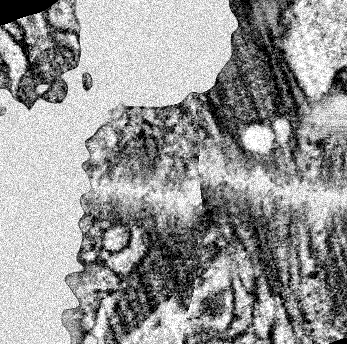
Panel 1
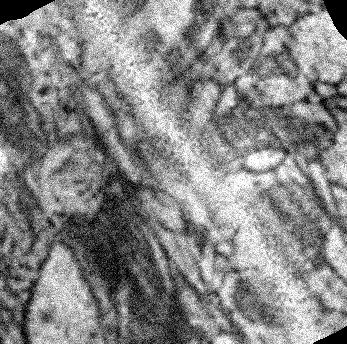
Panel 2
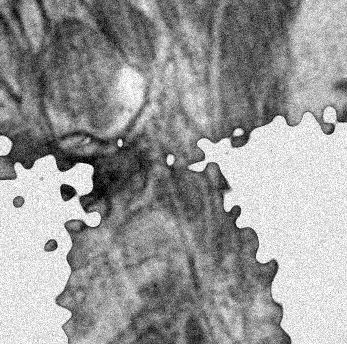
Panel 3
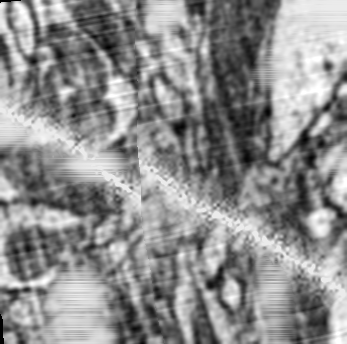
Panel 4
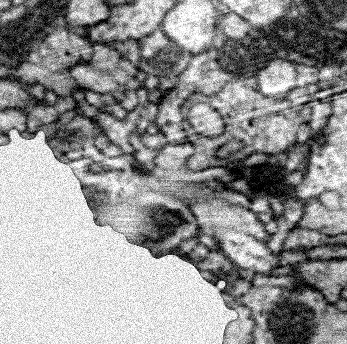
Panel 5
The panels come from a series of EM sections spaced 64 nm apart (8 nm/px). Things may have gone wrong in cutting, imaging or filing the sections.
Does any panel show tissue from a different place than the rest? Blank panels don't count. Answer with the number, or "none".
5

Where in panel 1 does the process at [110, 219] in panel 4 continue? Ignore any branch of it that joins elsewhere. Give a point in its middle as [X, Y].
[117, 236]

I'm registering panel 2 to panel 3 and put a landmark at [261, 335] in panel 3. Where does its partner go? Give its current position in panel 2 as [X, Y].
[47, 54]

